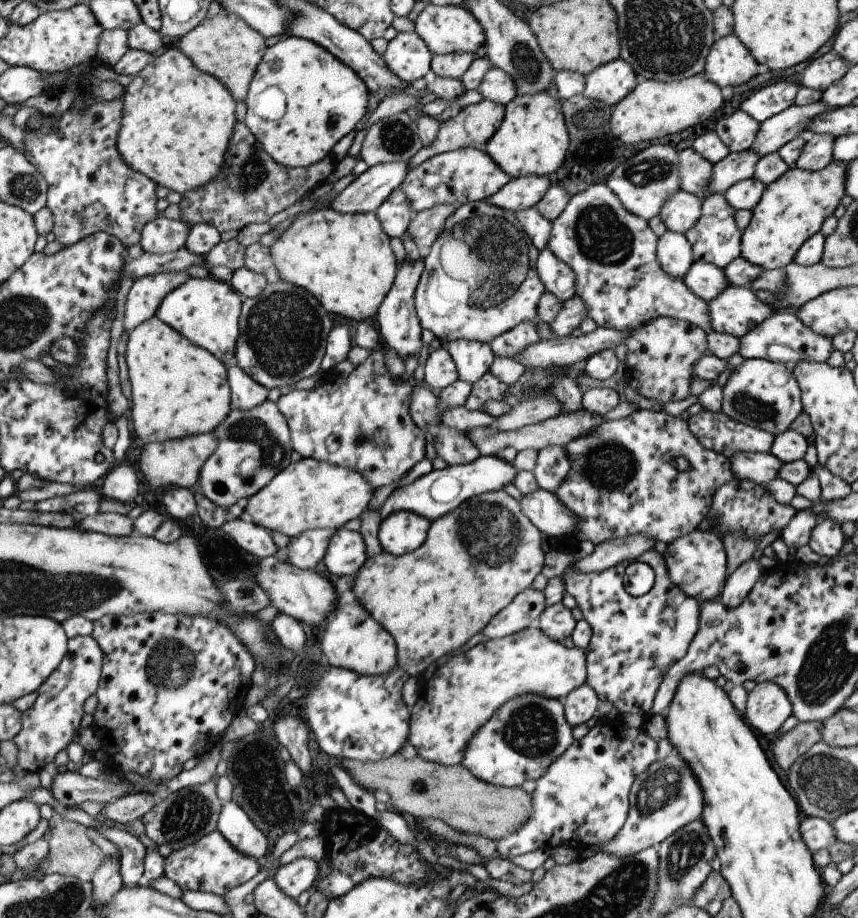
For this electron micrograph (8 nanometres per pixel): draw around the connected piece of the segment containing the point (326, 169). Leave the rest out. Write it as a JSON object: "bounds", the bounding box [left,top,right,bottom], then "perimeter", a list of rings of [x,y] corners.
{"bounds":[179,121,335,232],"perimeter":[[[239,121],[234,124],[232,135],[229,137],[227,152],[225,153],[224,167],[219,174],[207,184],[199,188],[181,193],[179,200],[180,220],[184,223],[194,225],[195,223],[207,223],[213,225],[218,232],[225,230],[239,231],[247,224],[266,222],[277,212],[285,210],[293,202],[300,201],[314,186],[325,182],[326,178],[333,172],[335,159],[331,154],[324,156],[321,160],[304,167],[286,167],[278,165],[256,141],[249,129]]]}

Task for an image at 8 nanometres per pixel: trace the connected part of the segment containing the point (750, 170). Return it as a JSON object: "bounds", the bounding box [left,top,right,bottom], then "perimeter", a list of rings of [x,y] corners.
{"bounds":[708,148,760,194],"perimeter":[[[750,148],[728,155],[716,162],[708,183],[709,194],[724,193],[732,184],[753,177],[755,163],[760,159]]]}

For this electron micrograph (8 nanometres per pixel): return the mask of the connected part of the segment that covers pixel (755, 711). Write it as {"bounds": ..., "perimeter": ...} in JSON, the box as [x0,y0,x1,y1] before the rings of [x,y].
{"bounds":[741,683,792,734],"perimeter":[[[755,683],[747,693],[744,712],[741,714],[752,730],[761,734],[773,734],[789,715],[792,706],[785,691],[777,683]]]}

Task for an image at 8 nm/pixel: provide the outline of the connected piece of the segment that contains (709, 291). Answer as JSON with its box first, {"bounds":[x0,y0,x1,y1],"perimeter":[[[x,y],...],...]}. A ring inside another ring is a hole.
{"bounds":[682,261,729,303],"perimeter":[[[693,261],[682,281],[697,298],[706,303],[717,297],[729,285],[722,268],[703,261]]]}

